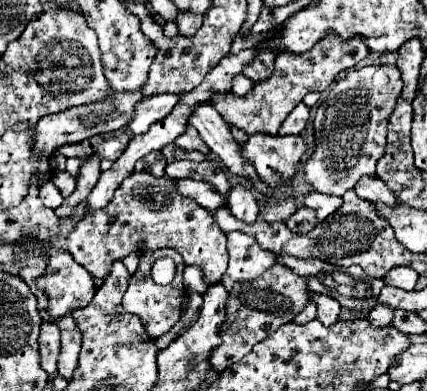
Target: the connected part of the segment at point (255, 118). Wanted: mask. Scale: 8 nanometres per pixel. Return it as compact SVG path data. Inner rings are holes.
M331 35L329 39L321 39L321 43L317 43L317 47L313 47L313 51L307 51L305 55L289 55L285 51L277 53L275 73L269 79L255 83L253 91L245 97L237 97L233 93L217 95L217 99L213 99L213 107L223 115L227 123L243 129L247 135L277 135L285 117L295 109L297 103L303 101L307 93L325 91L341 71L355 67L367 53L369 51L365 43L361 43L359 39L341 41L335 35Z

